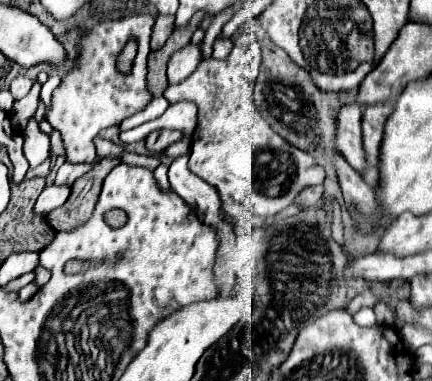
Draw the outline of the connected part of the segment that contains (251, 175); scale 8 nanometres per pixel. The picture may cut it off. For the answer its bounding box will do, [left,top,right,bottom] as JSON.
[165,34,325,218]

